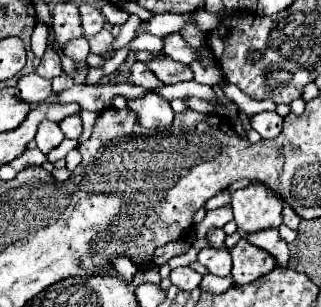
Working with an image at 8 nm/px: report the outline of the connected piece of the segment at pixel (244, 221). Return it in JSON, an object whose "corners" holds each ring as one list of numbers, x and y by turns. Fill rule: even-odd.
{"corners":[[254,182,232,194,234,222,240,232,258,232,278,228,282,224,284,202,276,198,264,184]]}

